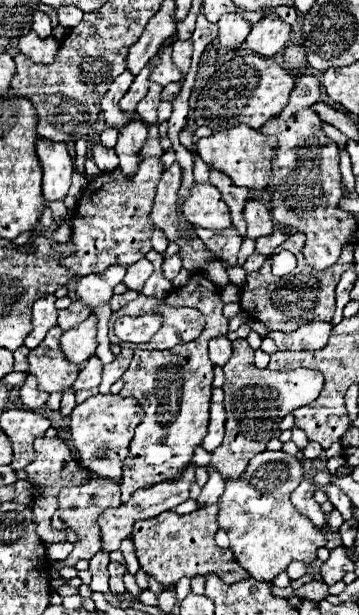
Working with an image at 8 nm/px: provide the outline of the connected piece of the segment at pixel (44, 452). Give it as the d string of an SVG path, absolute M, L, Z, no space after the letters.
M37 438L33 442L35 448L35 460L29 462L25 466L27 478L33 484L33 514L35 514L35 522L37 522L37 534L45 544L51 542L65 542L65 530L55 530L51 526L51 516L53 516L53 504L55 504L55 496L59 494L59 490L63 486L81 486L89 480L91 474L83 472L81 466L75 462L75 458L71 456L67 444L61 438Z

